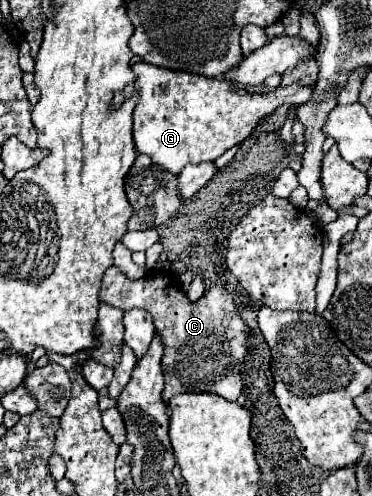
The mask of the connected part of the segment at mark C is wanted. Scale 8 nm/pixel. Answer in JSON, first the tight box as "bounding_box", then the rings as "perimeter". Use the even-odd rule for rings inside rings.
{"bounding_box":[101,266,253,404],"perimeter":[[[111,266],[103,278],[101,302],[121,310],[143,308],[153,316],[157,334],[163,340],[161,366],[165,376],[165,404],[183,392],[211,392],[225,400],[237,400],[243,394],[241,368],[249,354],[249,338],[253,336],[253,330],[241,318],[225,282],[211,284],[197,302],[191,302],[179,286],[177,274],[165,268],[149,270],[143,278],[133,280]]]}

